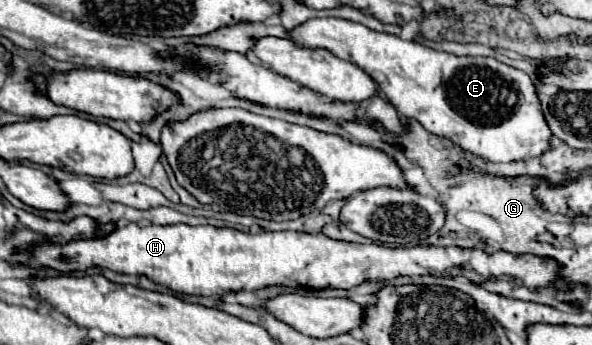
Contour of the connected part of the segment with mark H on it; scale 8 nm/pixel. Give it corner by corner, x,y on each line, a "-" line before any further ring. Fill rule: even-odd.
128,223
116,227
104,239
80,239
66,245
44,243
36,245
28,253
26,265
52,267
60,273
84,273
90,267
106,267
116,273
146,275
154,283
166,285
176,293
186,295
214,295
222,297
236,291
258,291
270,285
304,287
304,289
352,289
364,281
390,281
394,277
434,275
434,277
456,277
464,275
476,285
486,281
510,281
514,287
528,287
530,291
556,289
570,291
572,287
558,273
558,261
552,257
534,257
528,253
516,255
506,251
486,253
482,249
462,247
386,247
378,243
358,245
348,241
336,241
326,235
310,235
298,231
280,233
242,233
236,229
216,227
190,227
190,225
150,225
138,227

